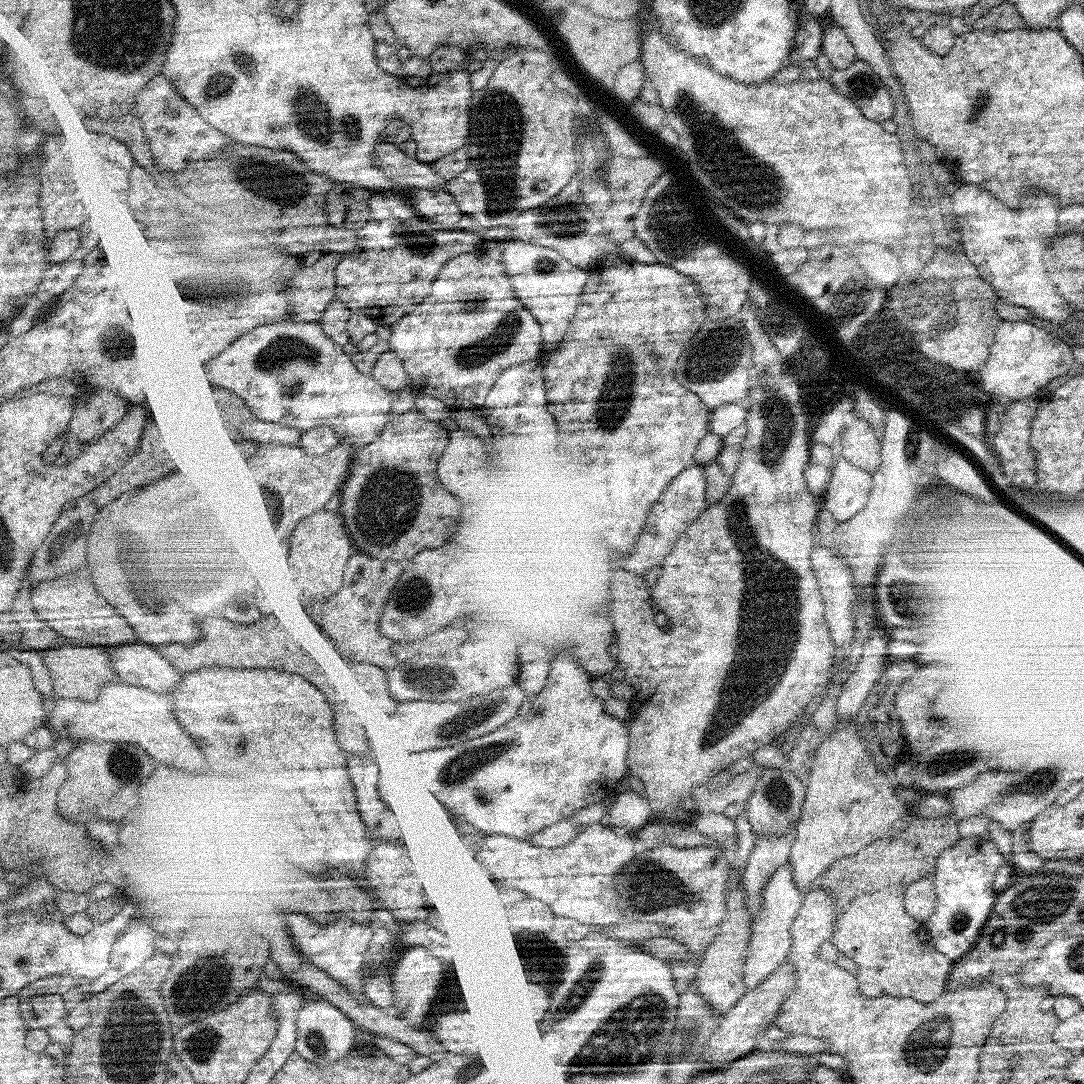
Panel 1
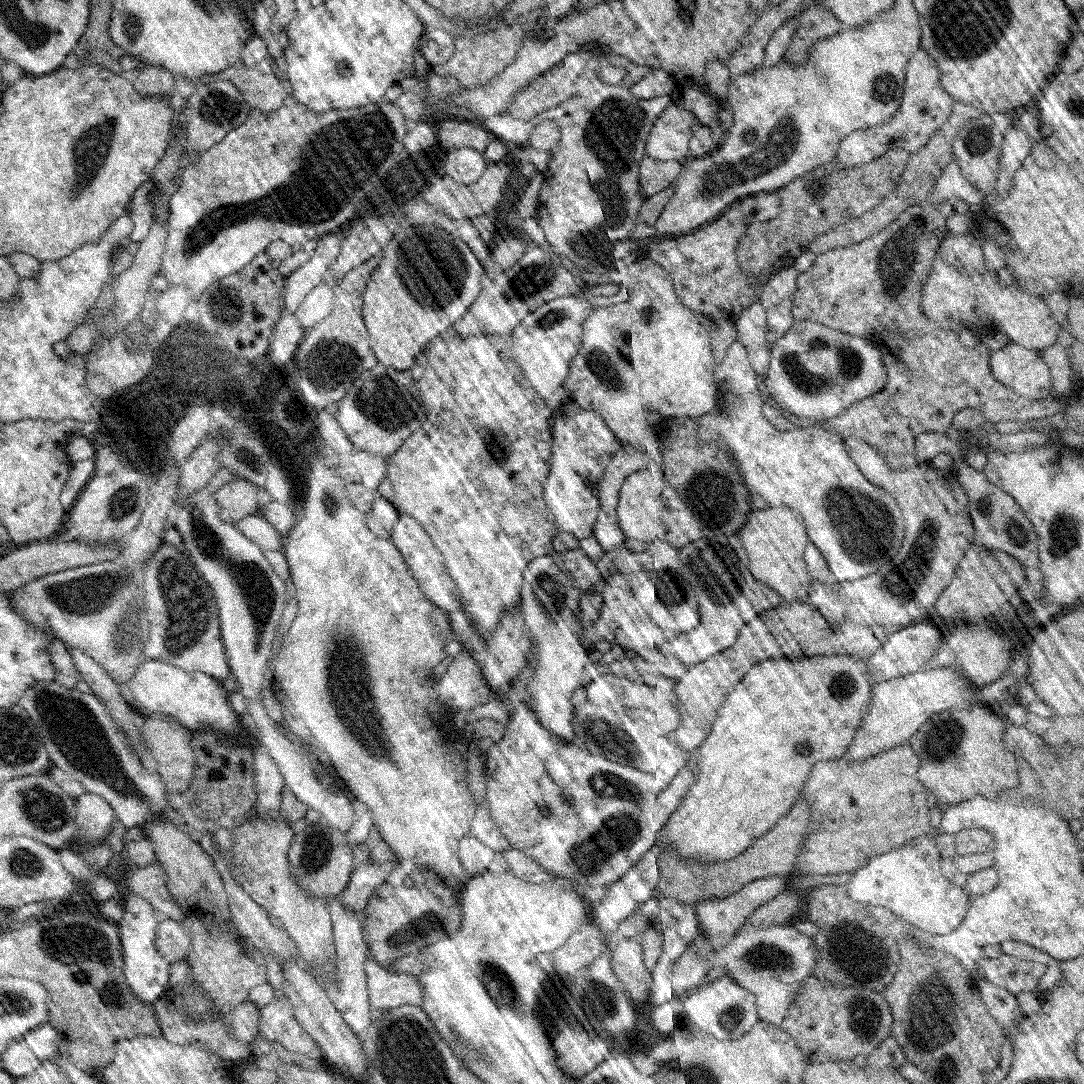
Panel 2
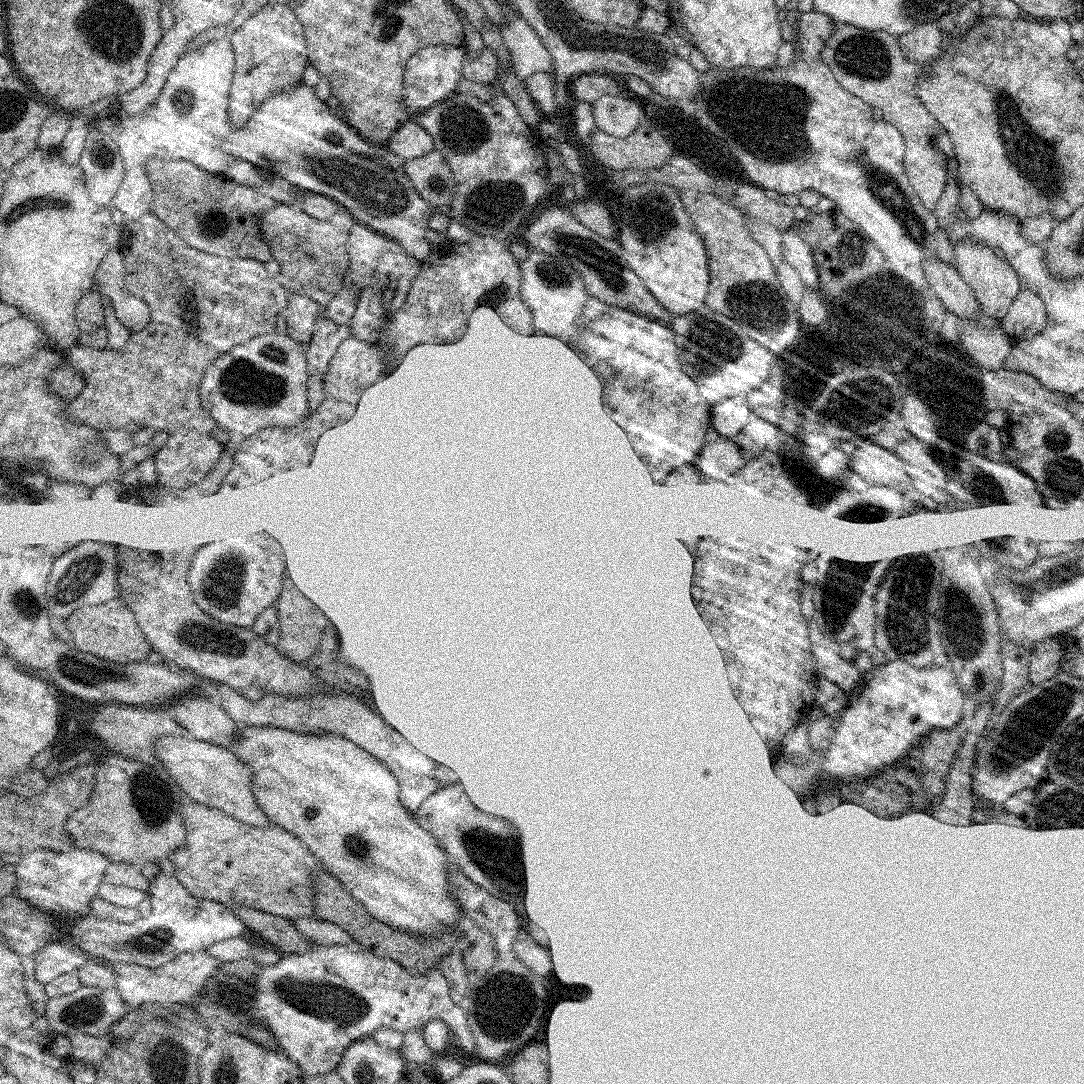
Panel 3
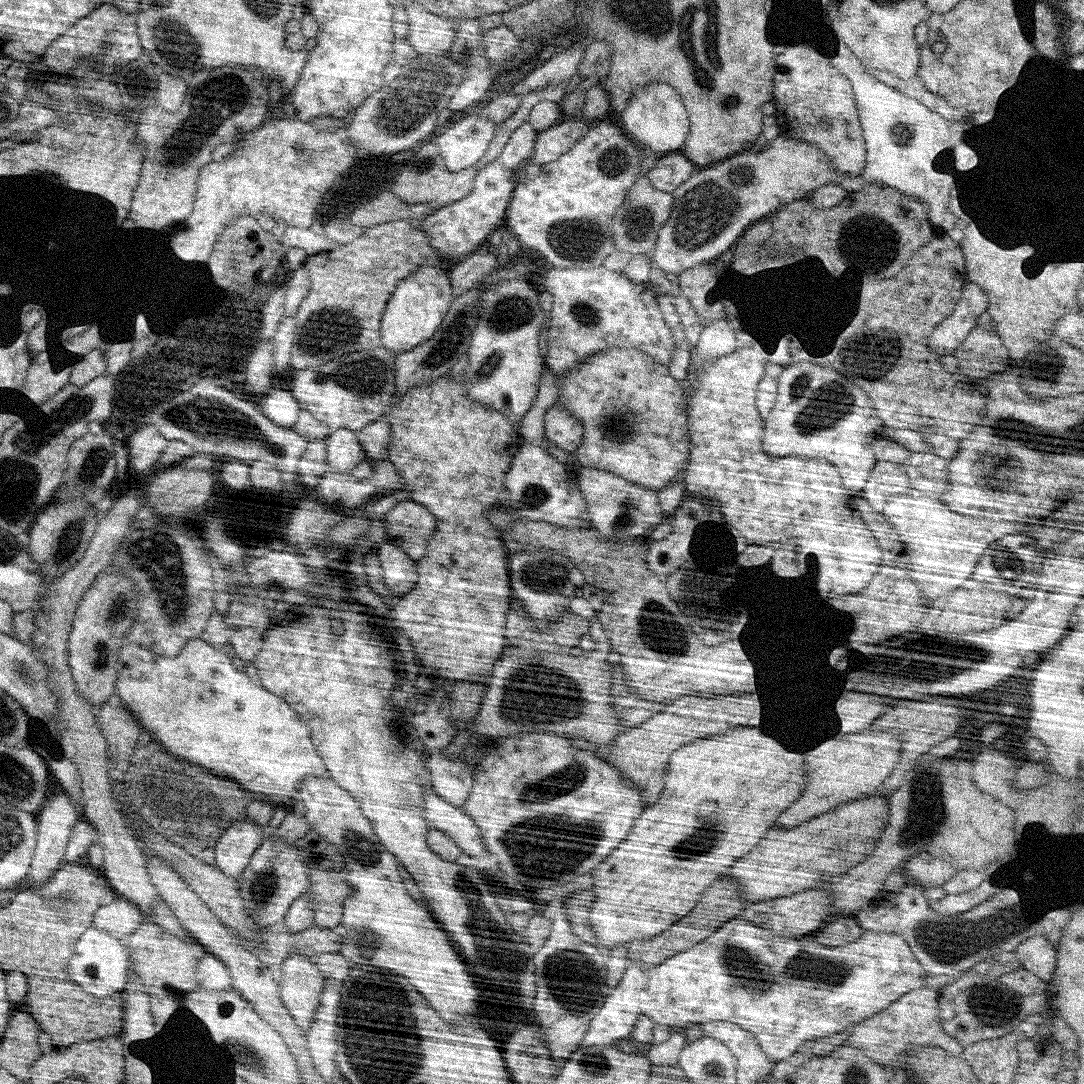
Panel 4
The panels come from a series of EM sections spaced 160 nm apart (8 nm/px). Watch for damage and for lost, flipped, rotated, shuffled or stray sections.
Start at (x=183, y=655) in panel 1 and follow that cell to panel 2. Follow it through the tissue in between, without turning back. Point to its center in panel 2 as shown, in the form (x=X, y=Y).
(x=794, y=629)

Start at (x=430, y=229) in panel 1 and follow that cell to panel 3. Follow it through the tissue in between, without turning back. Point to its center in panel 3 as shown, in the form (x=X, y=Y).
(x=375, y=261)

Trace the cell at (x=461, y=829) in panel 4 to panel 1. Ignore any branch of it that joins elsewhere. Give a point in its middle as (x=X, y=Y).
(x=555, y=836)

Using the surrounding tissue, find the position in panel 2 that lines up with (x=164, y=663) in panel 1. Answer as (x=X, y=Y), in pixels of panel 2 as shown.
(x=913, y=634)

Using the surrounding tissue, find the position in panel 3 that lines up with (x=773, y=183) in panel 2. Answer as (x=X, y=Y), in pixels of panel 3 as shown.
(x=302, y=183)

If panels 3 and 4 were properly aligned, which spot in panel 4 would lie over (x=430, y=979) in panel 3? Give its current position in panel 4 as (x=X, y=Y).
(x=653, y=955)

